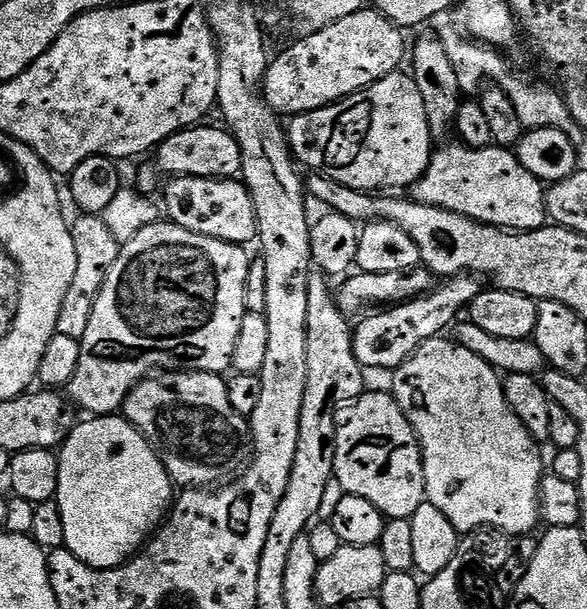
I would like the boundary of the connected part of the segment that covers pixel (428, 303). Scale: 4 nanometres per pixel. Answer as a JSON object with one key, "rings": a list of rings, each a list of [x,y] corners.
{"rings":[[[461,274],[451,277],[447,282],[441,283],[431,292],[415,300],[377,311],[380,312],[377,316],[365,315],[365,320],[360,325],[357,323],[352,329],[354,354],[361,368],[401,368],[424,343],[447,333],[457,323],[461,313],[472,305],[474,298],[478,298],[481,290],[481,281],[475,275]]]}

